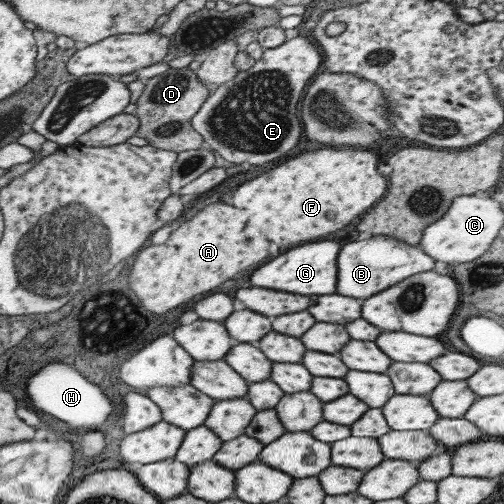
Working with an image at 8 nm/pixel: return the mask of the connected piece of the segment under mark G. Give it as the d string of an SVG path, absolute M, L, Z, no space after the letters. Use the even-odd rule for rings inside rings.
M309 242L297 248L287 250L285 254L273 258L271 262L259 266L251 278L251 286L259 288L271 288L271 290L281 290L281 292L291 292L291 294L301 294L301 296L311 296L311 294L333 294L335 292L335 280L337 280L337 266L335 258L339 252L339 244L335 242Z

